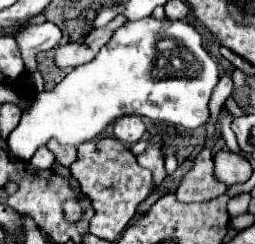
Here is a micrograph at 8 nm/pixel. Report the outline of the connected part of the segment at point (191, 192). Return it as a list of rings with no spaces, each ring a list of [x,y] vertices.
[[[220,117],[216,121],[216,137],[208,139],[204,149],[196,155],[192,169],[182,177],[182,181],[178,183],[174,195],[178,201],[182,203],[190,203],[190,201],[210,201],[216,199],[220,195],[226,193],[226,185],[216,181],[212,175],[212,147],[214,143],[222,137],[222,125],[220,125]]]

